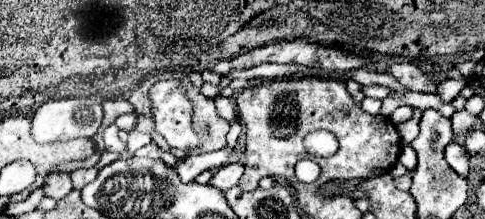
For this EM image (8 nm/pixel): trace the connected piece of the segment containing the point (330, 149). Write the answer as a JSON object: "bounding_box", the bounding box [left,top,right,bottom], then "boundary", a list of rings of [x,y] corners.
{"bounding_box":[304,130,339,158],"boundary":[[[319,130],[305,137],[304,147],[309,154],[326,158],[337,152],[339,143],[332,133],[325,130]]]}

